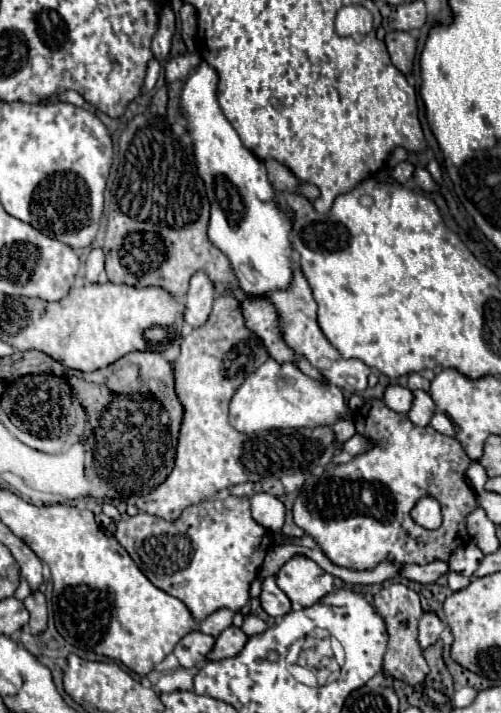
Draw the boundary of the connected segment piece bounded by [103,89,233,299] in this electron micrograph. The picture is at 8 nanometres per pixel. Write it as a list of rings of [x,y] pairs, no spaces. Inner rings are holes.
[[[159,89],[147,109],[141,115],[135,115],[123,129],[119,137],[117,179],[111,185],[111,195],[115,197],[115,203],[109,207],[107,233],[103,243],[107,257],[105,269],[111,283],[125,283],[133,287],[157,285],[173,293],[177,299],[183,299],[195,271],[205,271],[215,285],[233,279],[227,255],[223,255],[219,247],[211,245],[207,237],[209,201],[205,185],[197,175],[195,155],[191,149],[183,147],[171,131],[171,123],[167,119],[167,91]]]

